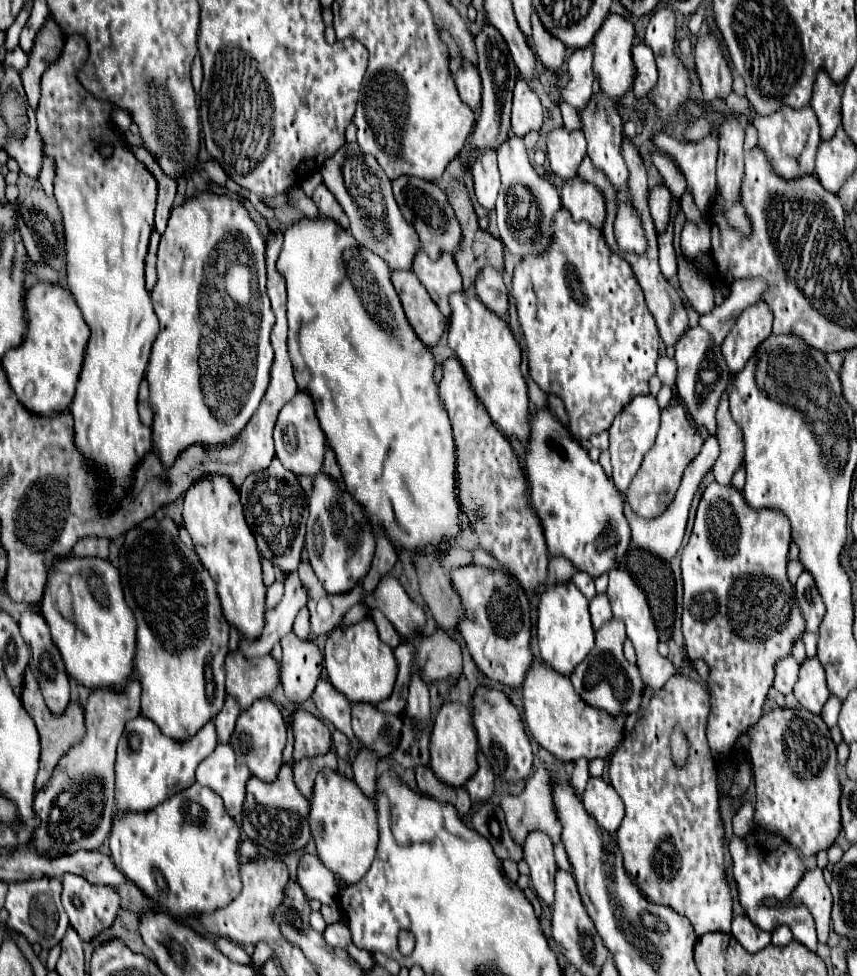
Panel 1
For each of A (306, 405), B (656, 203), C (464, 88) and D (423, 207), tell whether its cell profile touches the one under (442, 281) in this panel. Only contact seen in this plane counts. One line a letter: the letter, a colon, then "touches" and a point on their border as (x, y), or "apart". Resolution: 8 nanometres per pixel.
A: apart
B: apart
C: apart
D: touches (438, 255)

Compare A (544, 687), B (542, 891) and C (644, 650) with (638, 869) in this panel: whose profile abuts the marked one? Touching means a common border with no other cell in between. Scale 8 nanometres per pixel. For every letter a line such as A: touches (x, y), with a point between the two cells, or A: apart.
A: touches (621, 738)
B: apart
C: touches (660, 687)

